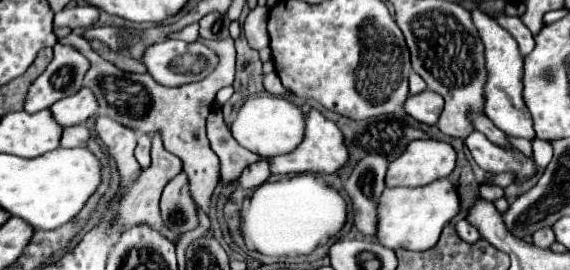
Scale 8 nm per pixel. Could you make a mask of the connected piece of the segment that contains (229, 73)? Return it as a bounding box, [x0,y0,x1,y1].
[60,35,236,213]

